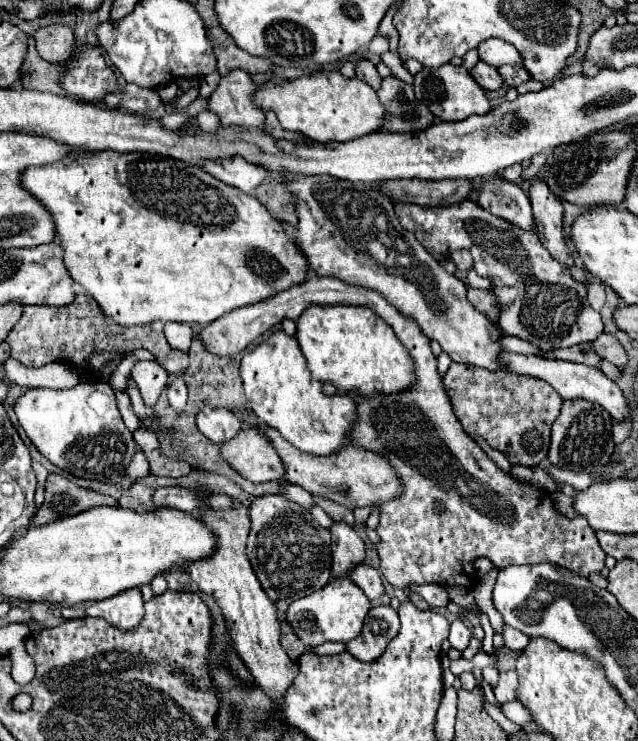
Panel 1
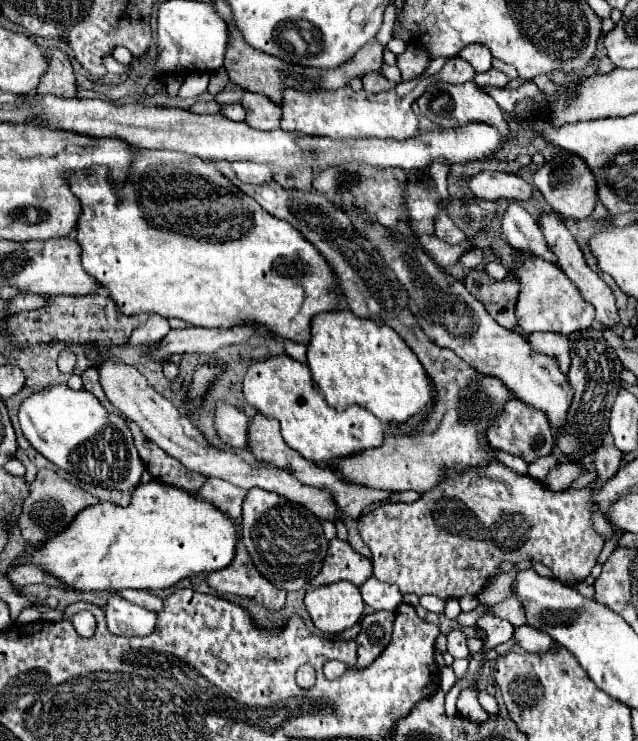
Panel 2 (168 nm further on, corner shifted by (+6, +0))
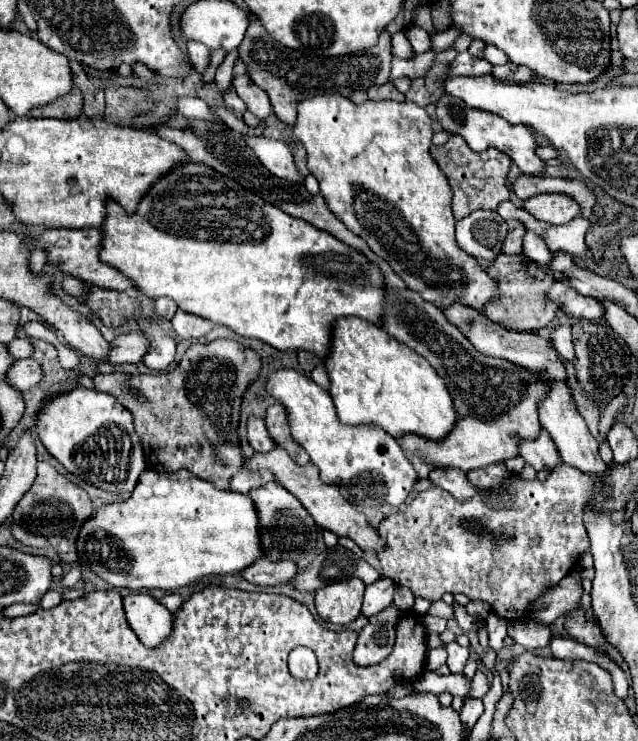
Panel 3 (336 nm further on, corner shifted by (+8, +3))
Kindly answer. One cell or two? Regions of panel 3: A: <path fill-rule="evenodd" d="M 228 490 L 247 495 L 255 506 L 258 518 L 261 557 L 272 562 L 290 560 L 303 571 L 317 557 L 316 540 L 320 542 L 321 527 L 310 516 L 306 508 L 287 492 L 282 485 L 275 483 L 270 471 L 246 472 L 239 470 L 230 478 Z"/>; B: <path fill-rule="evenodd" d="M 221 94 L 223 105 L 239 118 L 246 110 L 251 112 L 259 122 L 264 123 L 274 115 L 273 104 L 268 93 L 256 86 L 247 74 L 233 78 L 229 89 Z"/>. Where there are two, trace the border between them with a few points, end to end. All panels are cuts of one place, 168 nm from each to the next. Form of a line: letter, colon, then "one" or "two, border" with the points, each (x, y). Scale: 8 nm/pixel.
A: two, border (273, 481), (270, 480), (255, 487), (247, 495)
B: two, border (231, 85), (239, 97), (247, 109)

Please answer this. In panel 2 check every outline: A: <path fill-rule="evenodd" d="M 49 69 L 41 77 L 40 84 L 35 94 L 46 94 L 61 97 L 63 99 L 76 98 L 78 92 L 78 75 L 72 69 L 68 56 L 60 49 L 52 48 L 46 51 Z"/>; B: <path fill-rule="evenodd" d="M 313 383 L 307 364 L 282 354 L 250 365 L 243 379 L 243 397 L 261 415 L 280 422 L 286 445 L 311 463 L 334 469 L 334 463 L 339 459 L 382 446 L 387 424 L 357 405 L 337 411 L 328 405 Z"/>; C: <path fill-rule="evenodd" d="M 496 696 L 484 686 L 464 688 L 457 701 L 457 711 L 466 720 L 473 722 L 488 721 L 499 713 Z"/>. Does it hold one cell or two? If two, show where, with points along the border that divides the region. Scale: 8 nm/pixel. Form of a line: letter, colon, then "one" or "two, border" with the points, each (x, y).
A: one
B: one
C: two, border (478, 686), (476, 688), (477, 700), (490, 716)

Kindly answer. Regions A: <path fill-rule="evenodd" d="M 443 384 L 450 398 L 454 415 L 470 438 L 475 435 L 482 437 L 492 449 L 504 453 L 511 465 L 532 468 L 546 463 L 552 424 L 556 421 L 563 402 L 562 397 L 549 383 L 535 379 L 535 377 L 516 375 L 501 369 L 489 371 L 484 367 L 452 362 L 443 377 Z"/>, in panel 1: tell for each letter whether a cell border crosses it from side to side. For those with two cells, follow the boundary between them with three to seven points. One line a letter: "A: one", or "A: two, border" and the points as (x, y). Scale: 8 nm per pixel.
A: one

